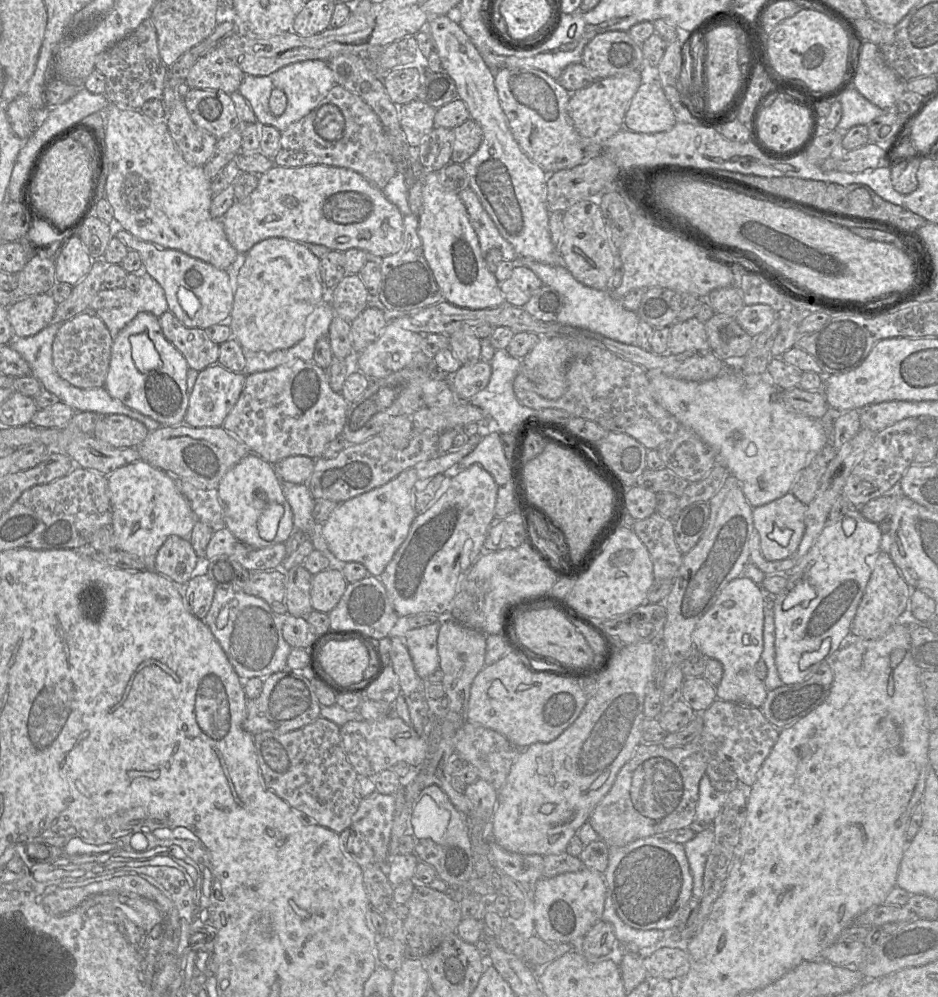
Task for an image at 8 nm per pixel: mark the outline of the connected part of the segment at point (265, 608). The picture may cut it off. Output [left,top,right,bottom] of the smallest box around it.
[202,587,292,681]

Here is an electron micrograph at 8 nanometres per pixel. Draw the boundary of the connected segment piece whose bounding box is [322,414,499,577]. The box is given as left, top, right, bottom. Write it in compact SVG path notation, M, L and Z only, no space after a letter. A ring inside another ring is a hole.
M486 414L477 424L479 426L477 433L470 436L461 447L451 447L446 453L404 470L383 486L338 504L322 526L322 534L331 553L344 563L359 562L365 566L370 575L379 577L407 538L410 526L418 515L415 510L416 484L431 479L437 474L443 474L474 450L483 437L499 432L497 422L489 414Z

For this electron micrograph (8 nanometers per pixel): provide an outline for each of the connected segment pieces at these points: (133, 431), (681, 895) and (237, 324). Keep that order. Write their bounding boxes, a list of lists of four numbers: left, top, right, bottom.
[[94,414,148,448],[603,836,693,932],[228,237,327,353]]

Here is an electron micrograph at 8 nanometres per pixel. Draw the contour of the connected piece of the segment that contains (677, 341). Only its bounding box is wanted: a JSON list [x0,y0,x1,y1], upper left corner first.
[668,317,710,354]

